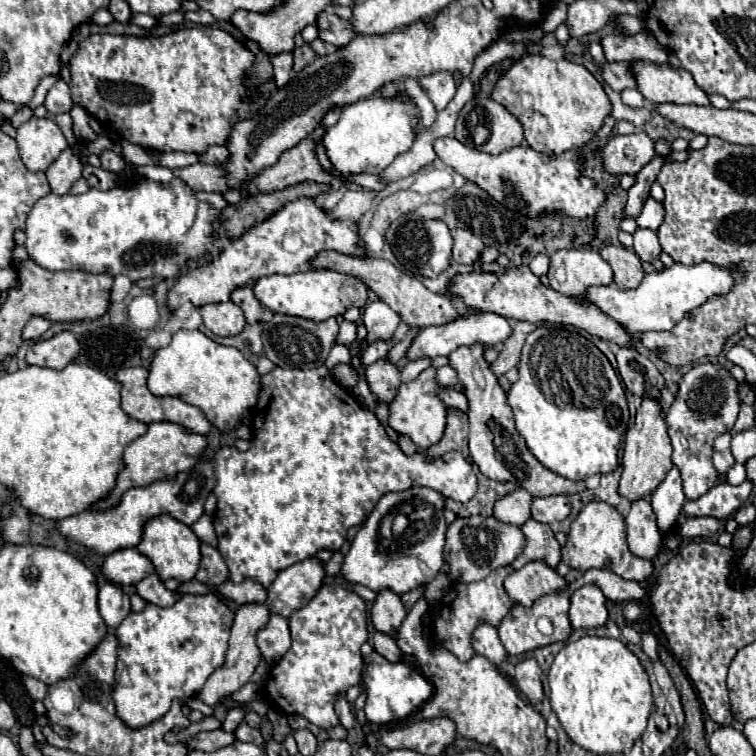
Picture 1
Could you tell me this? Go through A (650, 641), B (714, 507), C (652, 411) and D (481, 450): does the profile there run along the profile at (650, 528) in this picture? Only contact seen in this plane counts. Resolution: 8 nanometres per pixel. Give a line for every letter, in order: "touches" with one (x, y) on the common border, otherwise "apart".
A: apart
B: apart
C: touches (640, 498)
D: apart

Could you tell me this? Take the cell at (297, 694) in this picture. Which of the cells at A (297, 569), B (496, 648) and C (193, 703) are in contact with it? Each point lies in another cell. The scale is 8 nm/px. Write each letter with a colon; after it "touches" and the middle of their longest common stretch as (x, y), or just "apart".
A: touches (306, 602)
B: apart
C: apart

